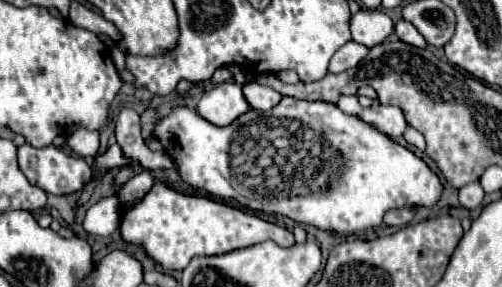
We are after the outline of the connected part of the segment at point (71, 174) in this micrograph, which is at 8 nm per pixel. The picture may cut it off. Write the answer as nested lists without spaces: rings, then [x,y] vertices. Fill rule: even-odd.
[[[59,135],[55,141],[45,148],[35,148],[31,144],[25,144],[19,148],[19,168],[25,174],[25,178],[33,184],[45,190],[47,194],[73,194],[83,188],[85,182],[91,180],[91,168],[89,164],[79,156],[65,154],[62,145],[66,143],[66,136]]]

